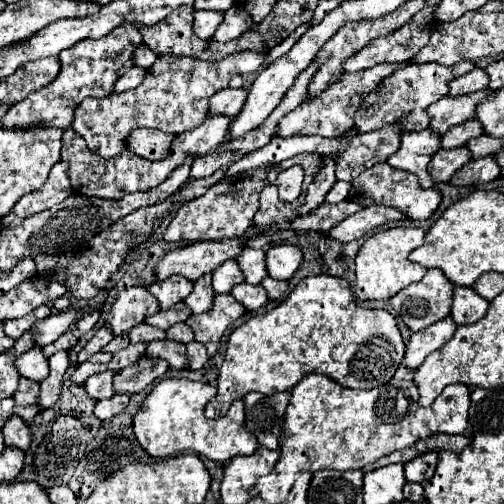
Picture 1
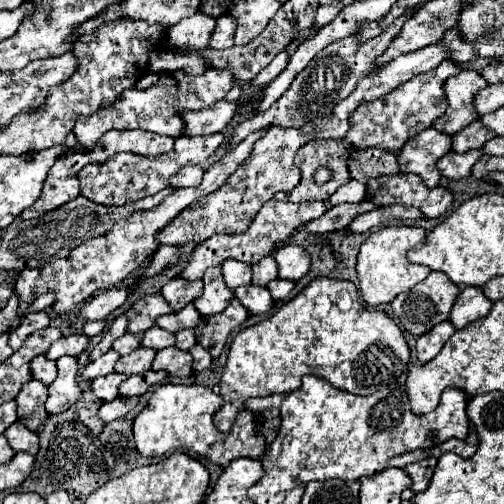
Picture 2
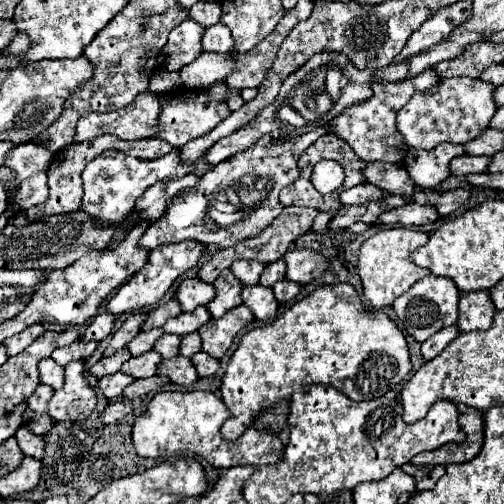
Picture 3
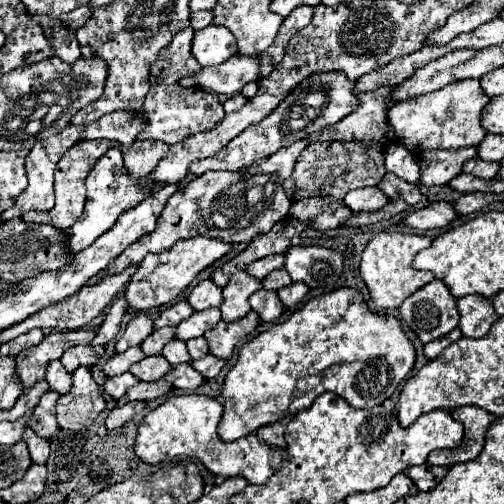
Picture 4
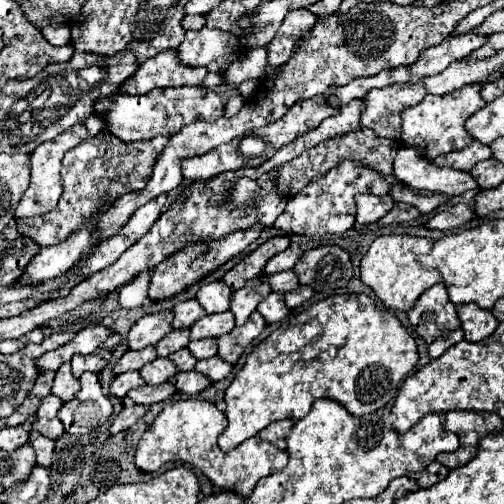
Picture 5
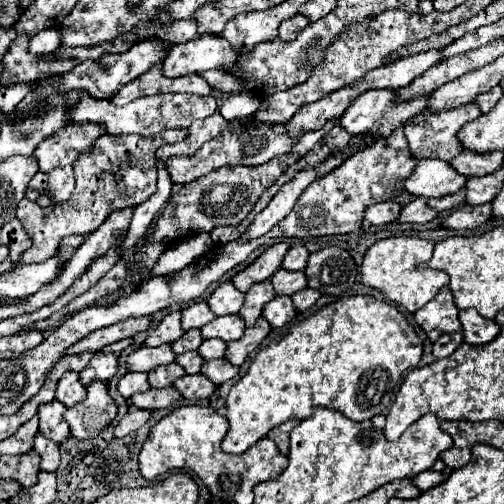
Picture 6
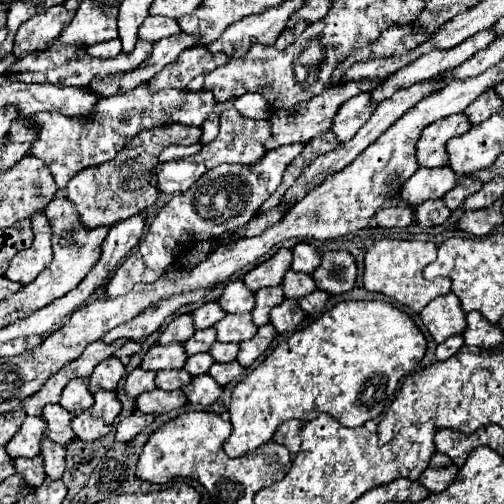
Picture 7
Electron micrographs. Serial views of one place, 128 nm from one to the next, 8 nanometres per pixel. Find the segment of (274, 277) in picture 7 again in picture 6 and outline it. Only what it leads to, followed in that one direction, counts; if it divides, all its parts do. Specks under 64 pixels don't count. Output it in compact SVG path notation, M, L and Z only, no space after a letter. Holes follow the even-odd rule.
M280 242L280 244L272 244L270 248L266 248L260 258L256 258L250 266L246 266L244 270L240 270L234 278L232 278L232 284L240 290L240 292L248 292L248 288L256 282L262 282L262 280L268 280L278 268L280 268L280 262L284 258L288 250L288 244Z

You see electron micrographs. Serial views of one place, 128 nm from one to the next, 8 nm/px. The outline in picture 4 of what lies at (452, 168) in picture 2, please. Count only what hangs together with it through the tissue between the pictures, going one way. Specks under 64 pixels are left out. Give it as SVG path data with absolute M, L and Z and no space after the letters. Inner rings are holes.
M472 158L472 160L466 160L462 172L474 174L474 176L484 178L484 180L490 180L490 178L496 178L498 168L500 168L498 162L484 162L484 160L480 160L480 158Z

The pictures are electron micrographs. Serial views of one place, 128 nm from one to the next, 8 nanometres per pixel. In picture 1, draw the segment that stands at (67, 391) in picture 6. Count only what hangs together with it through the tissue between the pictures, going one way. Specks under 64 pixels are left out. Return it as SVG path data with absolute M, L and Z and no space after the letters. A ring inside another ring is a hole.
M34 346L32 350L24 352L24 356L16 358L16 370L20 370L20 376L30 378L34 382L40 382L48 376L48 360L42 356L40 346Z

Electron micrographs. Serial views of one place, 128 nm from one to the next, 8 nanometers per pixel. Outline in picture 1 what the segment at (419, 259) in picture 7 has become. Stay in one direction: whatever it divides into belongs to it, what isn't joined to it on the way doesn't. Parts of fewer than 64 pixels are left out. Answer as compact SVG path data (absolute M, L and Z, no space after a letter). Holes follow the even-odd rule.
M388 228L374 232L356 254L356 298L360 300L390 300L408 284L424 278L426 268L408 260L408 254L424 244L422 228Z

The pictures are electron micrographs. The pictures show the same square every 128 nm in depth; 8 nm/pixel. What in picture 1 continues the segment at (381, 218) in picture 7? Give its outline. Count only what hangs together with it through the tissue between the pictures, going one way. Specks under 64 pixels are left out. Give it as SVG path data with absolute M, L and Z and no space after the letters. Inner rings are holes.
M336 182L332 188L330 188L330 192L326 194L326 200L328 202L340 202L340 200L344 200L344 198L348 198L348 192L350 192L350 182Z

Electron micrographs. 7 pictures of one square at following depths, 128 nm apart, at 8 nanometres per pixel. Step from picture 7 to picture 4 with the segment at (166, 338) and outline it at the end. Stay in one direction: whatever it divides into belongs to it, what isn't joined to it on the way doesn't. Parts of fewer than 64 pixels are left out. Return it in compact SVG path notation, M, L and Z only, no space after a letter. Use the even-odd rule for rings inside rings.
M138 314L136 318L132 318L126 326L124 336L116 342L116 352L124 352L130 346L138 346L142 344L142 340L152 332L152 322L158 318L158 314Z

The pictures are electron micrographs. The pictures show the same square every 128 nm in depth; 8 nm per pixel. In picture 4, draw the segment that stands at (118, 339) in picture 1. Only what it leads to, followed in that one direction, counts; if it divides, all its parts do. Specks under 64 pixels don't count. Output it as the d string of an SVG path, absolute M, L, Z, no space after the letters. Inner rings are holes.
M166 326L166 328L154 330L154 332L148 336L148 340L144 340L144 344L140 344L140 348L142 348L142 352L144 352L146 356L156 356L156 354L162 352L164 344L170 342L172 338L174 338L174 328L172 328L172 326Z

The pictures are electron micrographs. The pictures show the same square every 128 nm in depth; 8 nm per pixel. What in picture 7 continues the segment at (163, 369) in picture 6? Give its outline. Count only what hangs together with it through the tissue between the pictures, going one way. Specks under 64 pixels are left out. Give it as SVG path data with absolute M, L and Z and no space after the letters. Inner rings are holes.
M160 370L156 372L156 388L160 390L180 390L192 380L192 376L184 370Z

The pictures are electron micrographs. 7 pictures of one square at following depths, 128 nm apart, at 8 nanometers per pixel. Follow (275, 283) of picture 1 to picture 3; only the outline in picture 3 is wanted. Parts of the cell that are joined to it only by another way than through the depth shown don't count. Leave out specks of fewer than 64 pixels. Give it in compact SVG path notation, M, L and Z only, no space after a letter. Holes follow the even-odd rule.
M280 280L272 286L272 290L274 290L278 302L290 302L300 292L300 284L290 282L290 280Z

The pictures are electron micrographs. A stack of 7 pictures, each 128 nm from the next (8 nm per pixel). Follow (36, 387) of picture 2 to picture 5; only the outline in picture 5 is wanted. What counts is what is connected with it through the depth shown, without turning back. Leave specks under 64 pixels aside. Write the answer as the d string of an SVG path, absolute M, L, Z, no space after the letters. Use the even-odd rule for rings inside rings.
M54 394L46 396L46 398L42 400L38 412L36 412L36 420L34 420L32 428L34 428L36 432L40 432L42 436L46 436L46 438L58 440L60 434L64 432L64 426L62 426L62 422L58 420L58 414L56 414L60 406L62 406L62 400L60 400L60 398L56 398Z

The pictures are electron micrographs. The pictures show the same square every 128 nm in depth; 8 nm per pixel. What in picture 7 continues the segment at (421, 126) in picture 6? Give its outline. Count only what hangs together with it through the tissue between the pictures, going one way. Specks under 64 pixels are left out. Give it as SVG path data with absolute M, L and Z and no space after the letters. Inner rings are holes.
M452 114L442 120L436 120L434 124L426 126L422 130L422 136L416 144L416 158L420 166L434 168L434 166L446 166L448 164L448 152L446 142L452 136L460 136L470 130L470 122L466 114Z

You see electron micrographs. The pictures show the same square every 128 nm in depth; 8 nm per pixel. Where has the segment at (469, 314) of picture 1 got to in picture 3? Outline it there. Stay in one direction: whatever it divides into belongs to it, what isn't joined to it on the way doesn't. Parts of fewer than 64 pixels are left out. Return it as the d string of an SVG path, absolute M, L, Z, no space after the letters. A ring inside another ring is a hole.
M464 292L460 296L460 316L456 326L462 332L488 330L496 308L488 292Z

